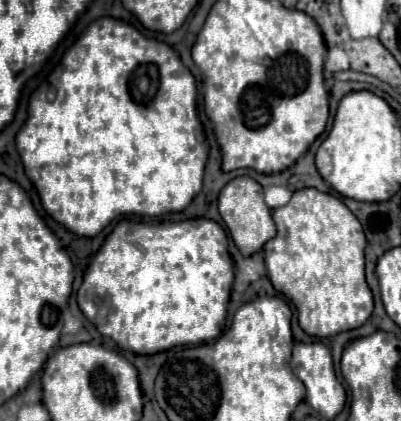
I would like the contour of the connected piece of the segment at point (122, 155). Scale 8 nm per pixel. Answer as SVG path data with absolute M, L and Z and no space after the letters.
M104 16L94 20L84 36L78 38L74 46L70 46L70 52L62 56L60 64L54 68L54 72L48 76L48 80L30 96L30 108L28 108L28 120L20 128L16 136L16 148L22 158L24 170L28 178L34 182L44 210L64 228L78 236L96 236L104 226L108 226L116 216L122 214L136 214L136 216L160 216L168 212L182 212L192 198L200 192L202 188L202 174L204 174L204 164L208 158L208 144L203 126L198 120L198 107L196 104L196 82L192 72L180 62L178 54L164 42L156 38L146 38L140 34L134 26Z

